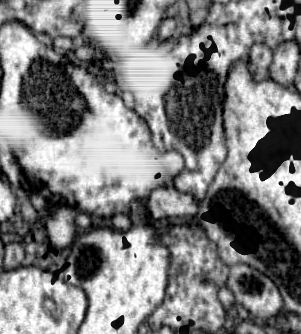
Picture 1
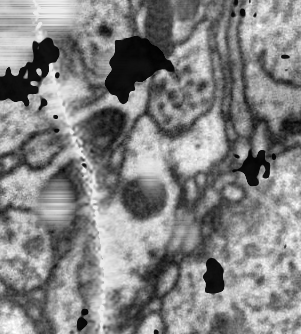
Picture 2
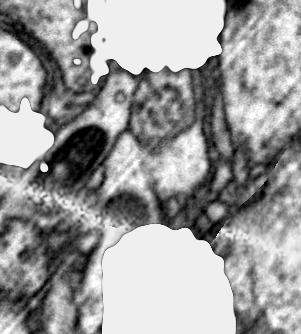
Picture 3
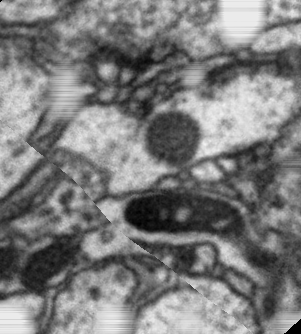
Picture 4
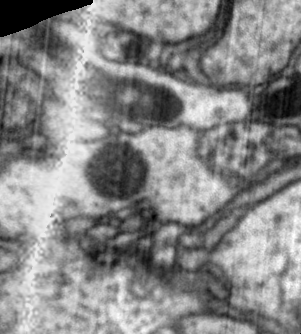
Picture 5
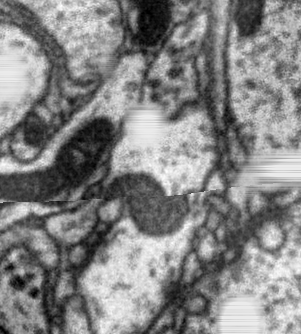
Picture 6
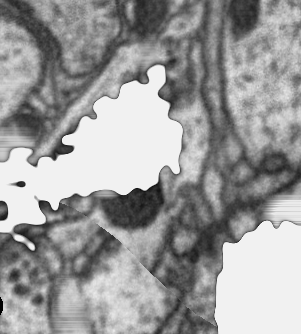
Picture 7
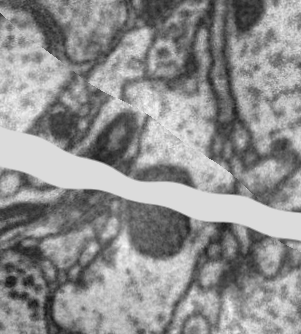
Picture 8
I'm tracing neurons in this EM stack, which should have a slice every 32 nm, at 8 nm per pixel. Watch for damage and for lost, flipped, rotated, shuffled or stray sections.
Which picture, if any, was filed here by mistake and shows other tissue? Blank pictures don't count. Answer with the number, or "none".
1

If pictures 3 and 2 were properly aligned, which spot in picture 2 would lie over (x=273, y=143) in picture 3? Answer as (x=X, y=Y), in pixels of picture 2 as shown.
(x=292, y=125)

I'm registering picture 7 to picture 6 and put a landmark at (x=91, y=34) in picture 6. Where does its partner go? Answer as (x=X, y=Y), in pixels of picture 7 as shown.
(x=86, y=26)

